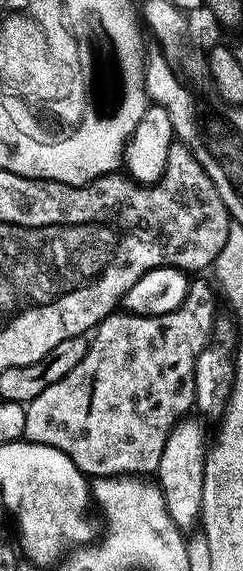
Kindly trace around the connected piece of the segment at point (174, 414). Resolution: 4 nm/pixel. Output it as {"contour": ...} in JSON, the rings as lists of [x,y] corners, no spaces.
{"contour":[[[203,277],[192,278],[187,288],[185,301],[180,307],[164,315],[133,315],[130,313],[108,315],[99,324],[93,338],[88,342],[87,352],[81,365],[77,365],[77,369],[73,369],[65,377],[61,377],[61,381],[57,381],[57,385],[49,385],[49,389],[45,389],[45,393],[33,397],[33,401],[26,404],[23,439],[29,443],[40,443],[49,445],[53,449],[61,449],[61,453],[65,453],[71,458],[73,465],[77,465],[77,469],[88,477],[147,477],[150,476],[150,471],[151,474],[158,472],[161,453],[165,449],[165,441],[169,437],[169,433],[175,428],[176,423],[180,422],[195,406],[195,358],[201,354],[205,345],[211,340],[211,328],[215,326],[217,318],[217,312],[215,312],[215,293],[217,297],[217,291],[214,286],[212,287],[203,280]]]}

